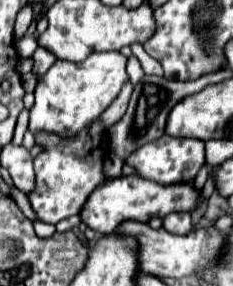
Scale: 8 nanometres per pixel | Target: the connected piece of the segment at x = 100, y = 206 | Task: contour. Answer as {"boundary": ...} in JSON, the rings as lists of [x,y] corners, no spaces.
{"boundary":[[[122,175],[116,179],[106,179],[94,193],[88,197],[86,205],[82,207],[80,219],[86,227],[94,229],[96,233],[112,233],[122,221],[142,221],[146,223],[152,217],[166,217],[174,211],[188,211],[192,213],[198,203],[200,191],[196,191],[190,183],[188,185],[158,185],[156,181],[146,181],[138,175]]]}

